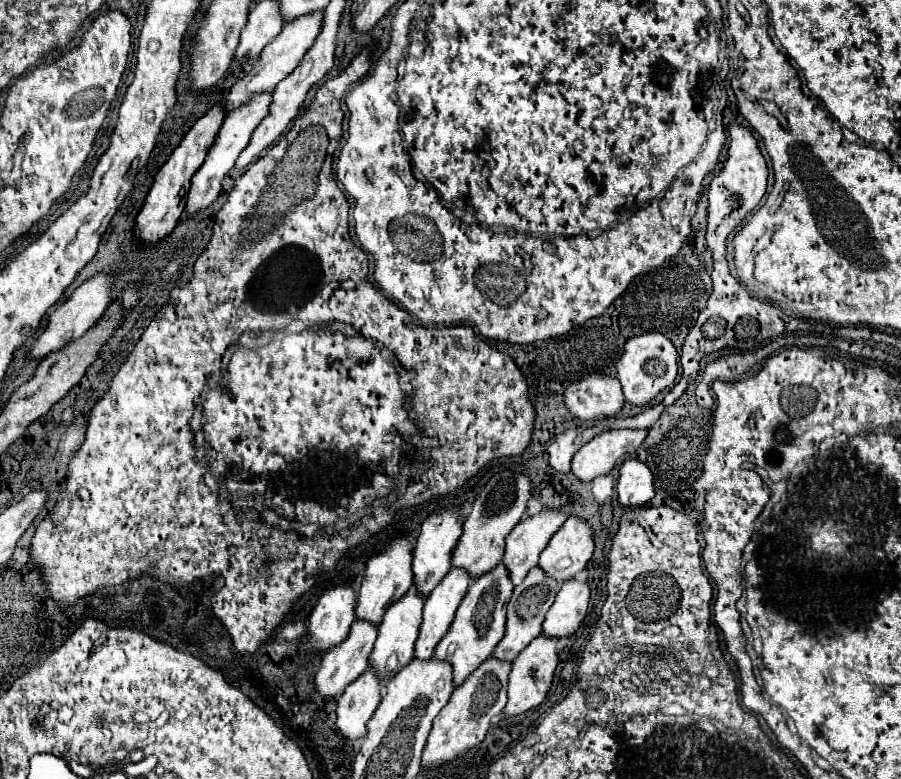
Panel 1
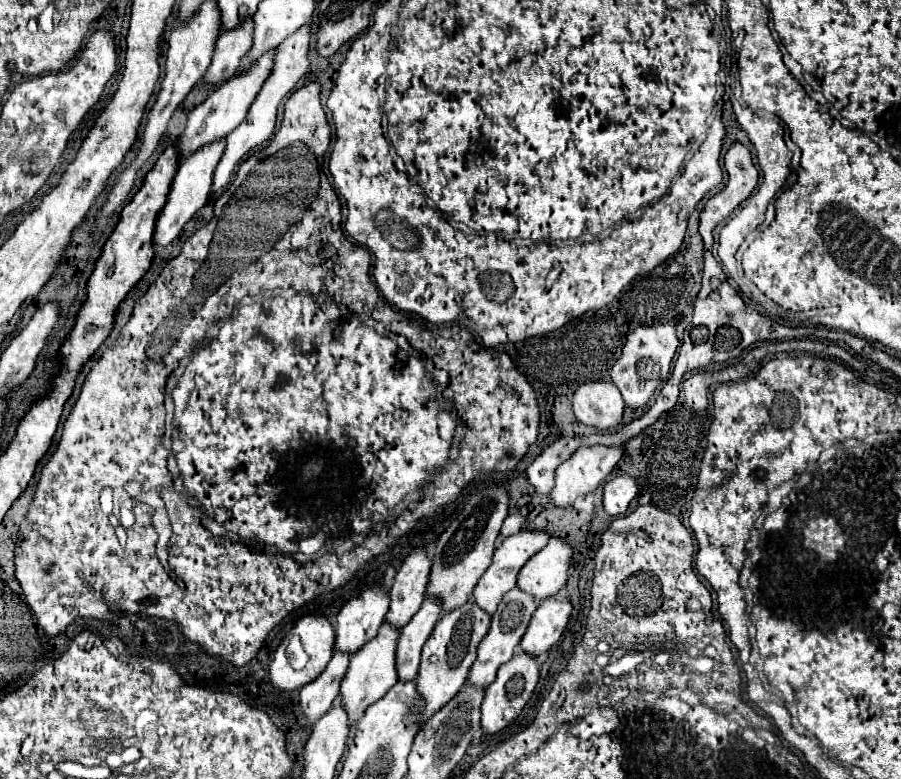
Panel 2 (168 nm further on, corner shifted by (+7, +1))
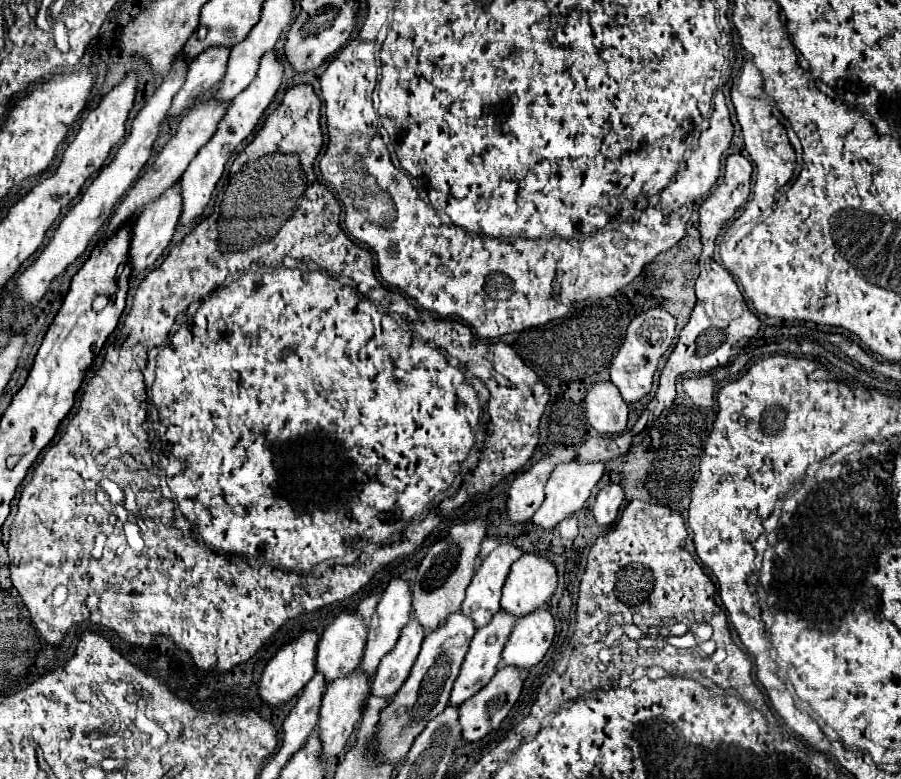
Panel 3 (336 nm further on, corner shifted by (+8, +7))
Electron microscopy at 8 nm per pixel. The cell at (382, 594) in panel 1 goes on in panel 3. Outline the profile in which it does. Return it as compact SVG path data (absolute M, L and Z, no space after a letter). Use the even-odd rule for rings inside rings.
M339 614L317 642L315 670L325 676L325 684L351 674L361 662L367 640L365 624L353 614Z

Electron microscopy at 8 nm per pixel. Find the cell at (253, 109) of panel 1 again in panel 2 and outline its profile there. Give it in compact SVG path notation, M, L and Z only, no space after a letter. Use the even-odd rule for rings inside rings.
M222 138L222 142L214 142L210 146L202 146L202 150L196 150L194 156L190 156L186 162L182 162L170 194L168 194L168 202L162 210L162 214L158 216L156 222L156 232L154 232L154 246L168 246L182 230L182 226L208 202L210 198L210 184L212 184L212 174L214 174L214 166L218 166L218 158L222 158L222 150L226 150L226 140Z

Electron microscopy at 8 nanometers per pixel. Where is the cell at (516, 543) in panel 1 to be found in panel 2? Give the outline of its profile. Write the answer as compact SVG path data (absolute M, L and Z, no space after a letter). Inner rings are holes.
M522 528L520 532L504 538L500 542L500 546L496 548L494 552L494 558L492 558L492 564L488 566L488 570L482 574L480 582L476 584L474 588L474 600L478 606L482 606L482 610L486 610L488 614L494 614L496 612L496 606L498 602L502 600L504 592L512 590L516 586L516 576L520 572L520 568L536 554L540 552L546 544L548 544L548 538L550 534L546 530L530 530L530 528Z

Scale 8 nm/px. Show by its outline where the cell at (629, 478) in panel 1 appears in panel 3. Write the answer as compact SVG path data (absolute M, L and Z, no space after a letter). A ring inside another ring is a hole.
M609 484L605 486L599 494L597 494L597 500L593 504L593 516L595 516L595 522L599 526L609 526L615 522L617 514L619 514L619 506L623 502L623 490L621 486L617 484Z

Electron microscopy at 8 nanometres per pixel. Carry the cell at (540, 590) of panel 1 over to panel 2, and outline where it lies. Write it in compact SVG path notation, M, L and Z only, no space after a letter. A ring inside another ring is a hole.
M512 588L510 592L504 594L502 602L498 604L498 610L492 616L492 626L486 634L486 638L480 642L478 646L478 658L470 670L470 678L468 682L474 686L490 686L496 678L496 670L500 668L500 664L508 662L518 648L518 642L522 640L522 634L526 632L526 626L530 624L530 618L534 616L534 610L538 608L538 602L534 602L534 598L530 598L528 594L522 594L522 590Z

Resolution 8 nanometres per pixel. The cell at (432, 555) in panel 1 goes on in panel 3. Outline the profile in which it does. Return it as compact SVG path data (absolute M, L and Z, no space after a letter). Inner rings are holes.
M393 578L387 586L387 590L383 592L377 610L371 618L371 626L369 626L369 634L367 634L367 644L365 644L365 654L361 658L361 664L357 666L359 672L367 674L367 676L375 676L375 670L381 662L381 658L393 650L393 646L399 640L401 630L409 624L411 620L411 592L409 592L409 582L405 582L403 578Z

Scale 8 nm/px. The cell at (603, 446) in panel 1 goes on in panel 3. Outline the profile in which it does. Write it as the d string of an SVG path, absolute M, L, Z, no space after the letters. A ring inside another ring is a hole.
M567 462L567 464L559 464L553 472L549 482L545 484L545 500L541 504L541 508L533 514L531 522L535 524L535 528L541 530L549 530L555 528L559 522L563 522L567 516L579 512L583 508L583 504L587 502L587 498L591 496L593 486L599 482L599 478L603 476L605 464L603 462L593 462L593 464L579 464L579 462Z

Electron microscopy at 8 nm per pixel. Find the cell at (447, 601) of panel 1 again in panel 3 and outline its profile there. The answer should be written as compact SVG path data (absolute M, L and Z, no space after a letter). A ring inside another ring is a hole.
M411 620L409 626L403 628L399 642L391 652L387 652L385 660L381 660L377 668L377 674L371 684L373 696L393 698L397 694L397 690L407 680L411 666L415 664L423 638L425 638L425 632L415 620Z

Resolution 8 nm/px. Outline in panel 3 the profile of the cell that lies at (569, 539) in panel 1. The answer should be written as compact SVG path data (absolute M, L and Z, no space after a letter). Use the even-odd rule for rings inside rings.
M523 554L513 566L511 572L505 580L503 586L503 598L501 598L501 610L505 610L505 614L513 616L515 620L535 612L537 608L545 606L547 600L553 596L557 588L557 570L553 566L553 562L549 562L543 556L535 556L535 554Z

